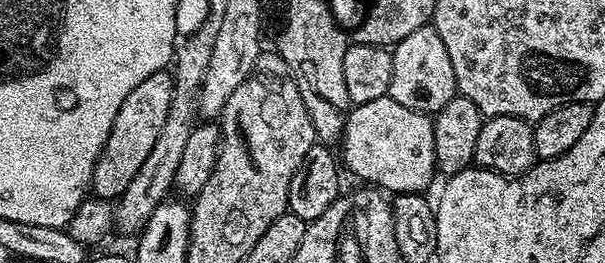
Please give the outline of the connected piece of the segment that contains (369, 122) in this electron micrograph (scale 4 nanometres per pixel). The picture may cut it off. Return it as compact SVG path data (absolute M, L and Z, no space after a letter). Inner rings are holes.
M389 95L376 97L376 101L357 104L347 114L346 124L342 130L340 140L340 159L346 167L355 175L362 179L363 184L373 185L386 193L401 193L412 191L415 193L425 192L426 186L433 181L436 176L436 137L434 136L434 121L431 116L420 113L416 109L407 109L400 105L400 101L391 99Z

